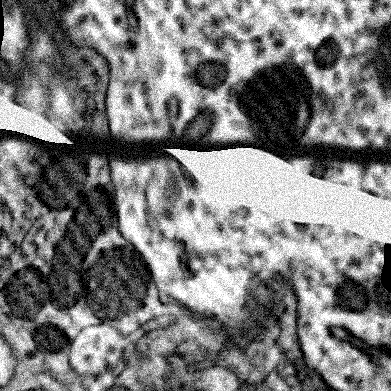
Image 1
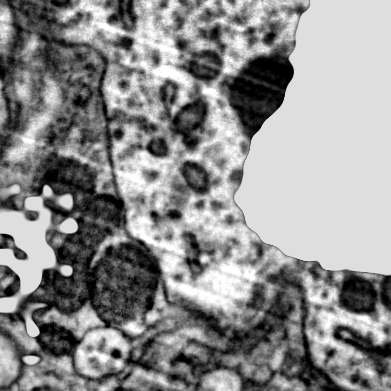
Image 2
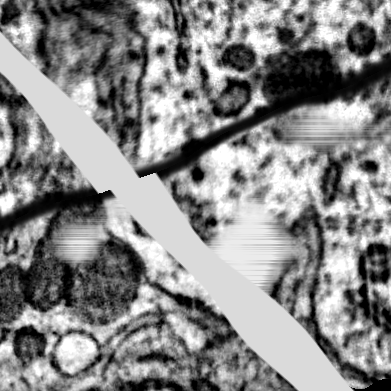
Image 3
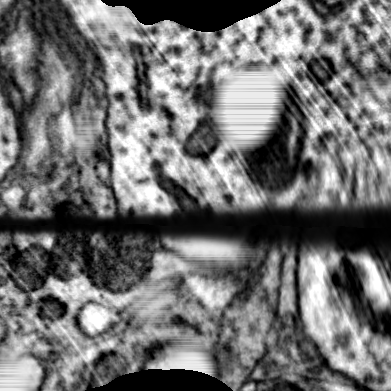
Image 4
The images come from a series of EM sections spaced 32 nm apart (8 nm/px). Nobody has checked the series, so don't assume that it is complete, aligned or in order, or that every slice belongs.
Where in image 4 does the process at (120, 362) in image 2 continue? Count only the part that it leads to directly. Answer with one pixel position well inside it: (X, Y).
(95, 319)

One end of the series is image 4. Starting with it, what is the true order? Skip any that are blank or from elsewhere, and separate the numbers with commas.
4, 3, 1, 2

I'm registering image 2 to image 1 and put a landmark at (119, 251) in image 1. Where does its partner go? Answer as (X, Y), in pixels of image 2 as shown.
(126, 249)

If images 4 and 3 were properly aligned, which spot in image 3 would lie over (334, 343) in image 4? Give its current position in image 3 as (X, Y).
(344, 339)

